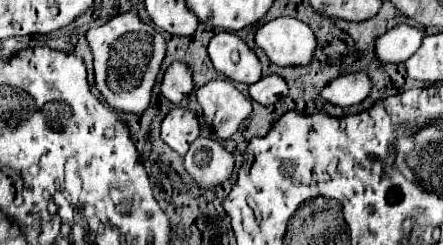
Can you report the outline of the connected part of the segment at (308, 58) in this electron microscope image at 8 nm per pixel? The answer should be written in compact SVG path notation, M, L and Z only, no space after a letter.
M274 18L256 30L256 44L276 66L306 66L312 62L316 38L308 24L296 18Z

